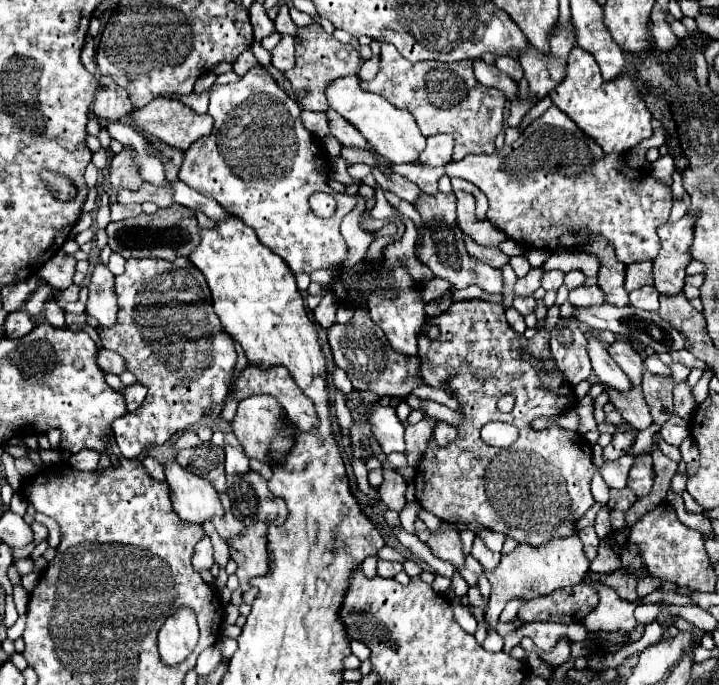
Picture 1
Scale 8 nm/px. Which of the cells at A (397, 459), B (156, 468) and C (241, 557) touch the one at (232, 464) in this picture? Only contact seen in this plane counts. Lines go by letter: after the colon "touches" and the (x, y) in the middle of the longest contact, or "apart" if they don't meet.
A: apart
B: apart
C: apart

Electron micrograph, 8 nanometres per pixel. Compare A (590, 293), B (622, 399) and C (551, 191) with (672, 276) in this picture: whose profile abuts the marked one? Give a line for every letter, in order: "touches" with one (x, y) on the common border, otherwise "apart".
A: apart
B: apart
C: touches (659, 240)

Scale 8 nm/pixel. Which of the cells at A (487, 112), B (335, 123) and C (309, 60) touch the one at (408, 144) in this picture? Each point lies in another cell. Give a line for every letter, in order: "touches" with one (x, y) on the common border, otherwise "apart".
A: touches (395, 106)
B: touches (349, 122)
C: touches (330, 82)

